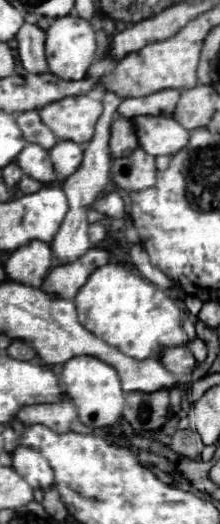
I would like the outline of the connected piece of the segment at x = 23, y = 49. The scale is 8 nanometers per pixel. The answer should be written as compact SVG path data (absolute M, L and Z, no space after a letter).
M23 24L23 28L17 32L19 42L19 60L27 72L43 74L47 72L47 60L45 60L45 30L37 24Z

